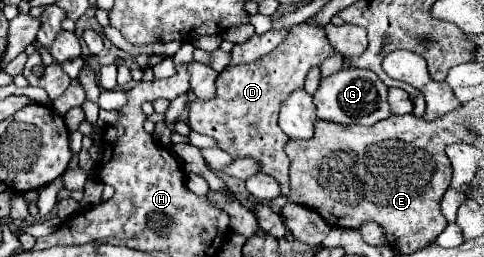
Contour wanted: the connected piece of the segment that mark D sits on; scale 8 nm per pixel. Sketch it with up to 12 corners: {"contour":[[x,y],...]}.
{"contour":[[305,22],[221,72],[191,130],[259,160],[289,194],[279,108],[335,50]]}

